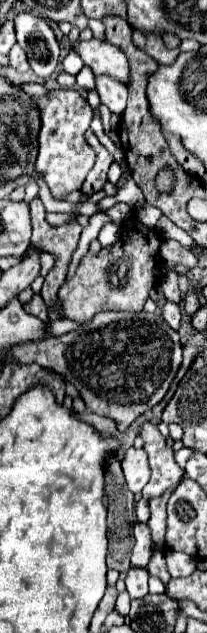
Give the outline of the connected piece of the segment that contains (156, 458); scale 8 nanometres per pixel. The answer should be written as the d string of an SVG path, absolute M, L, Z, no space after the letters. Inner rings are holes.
M144 422L142 424L140 436L146 440L144 450L148 452L150 468L152 468L150 482L144 486L142 496L146 500L150 500L152 496L160 496L172 484L176 484L184 476L184 470L174 462L172 448L168 448L166 440L162 438L162 434L158 432L158 428L152 422Z

